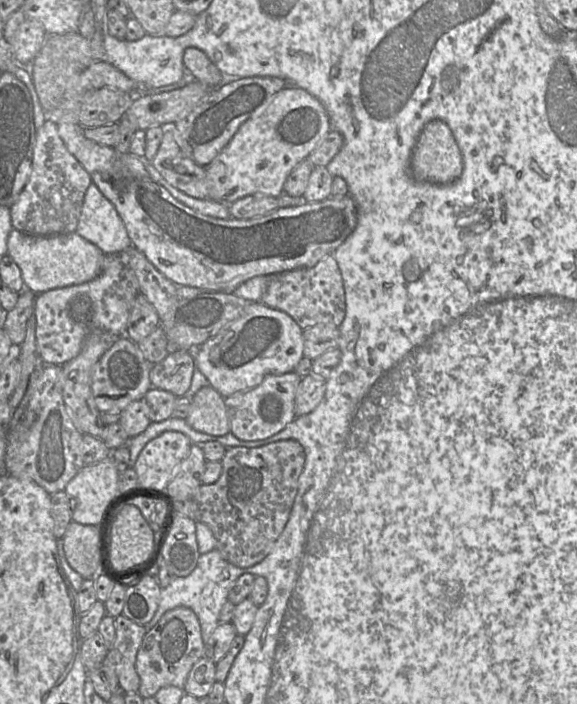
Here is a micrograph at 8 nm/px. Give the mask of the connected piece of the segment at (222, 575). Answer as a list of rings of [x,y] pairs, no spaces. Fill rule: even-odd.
[[[216,548],[207,553],[200,554],[195,569],[188,576],[175,577],[167,587],[161,589],[158,608],[153,618],[143,625],[146,632],[152,629],[167,611],[179,606],[185,606],[192,609],[197,615],[205,644],[220,623],[220,611],[225,602],[228,601],[230,589],[236,580],[245,573],[245,568],[237,567],[226,561]]]

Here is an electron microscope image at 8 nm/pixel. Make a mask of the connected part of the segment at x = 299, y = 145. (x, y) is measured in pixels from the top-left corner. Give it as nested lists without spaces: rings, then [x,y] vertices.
[[[287,85],[264,110],[244,122],[227,146],[206,167],[208,199],[231,205],[247,195],[279,197],[290,172],[321,143],[331,131],[324,105],[308,91]]]

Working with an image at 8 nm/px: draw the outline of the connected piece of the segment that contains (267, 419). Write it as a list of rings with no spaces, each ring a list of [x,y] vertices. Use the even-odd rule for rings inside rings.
[[[295,372],[270,374],[256,387],[225,398],[231,431],[240,440],[264,440],[296,418],[295,398],[303,377]]]

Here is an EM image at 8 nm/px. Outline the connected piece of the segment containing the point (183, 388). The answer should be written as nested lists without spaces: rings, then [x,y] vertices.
[[[175,351],[161,362],[153,365],[150,381],[153,388],[171,392],[177,397],[189,390],[196,368],[191,351]]]

